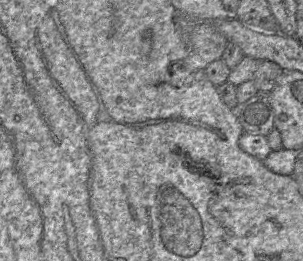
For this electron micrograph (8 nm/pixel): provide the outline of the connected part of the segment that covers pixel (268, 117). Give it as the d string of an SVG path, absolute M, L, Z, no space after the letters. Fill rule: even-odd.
M257 91L246 102L233 109L244 132L267 136L274 128L274 112L270 92Z

